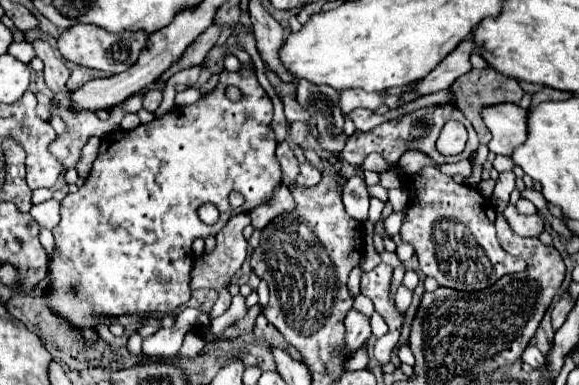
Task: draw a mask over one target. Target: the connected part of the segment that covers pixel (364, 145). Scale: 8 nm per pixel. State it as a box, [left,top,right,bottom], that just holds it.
[342,105,478,167]

